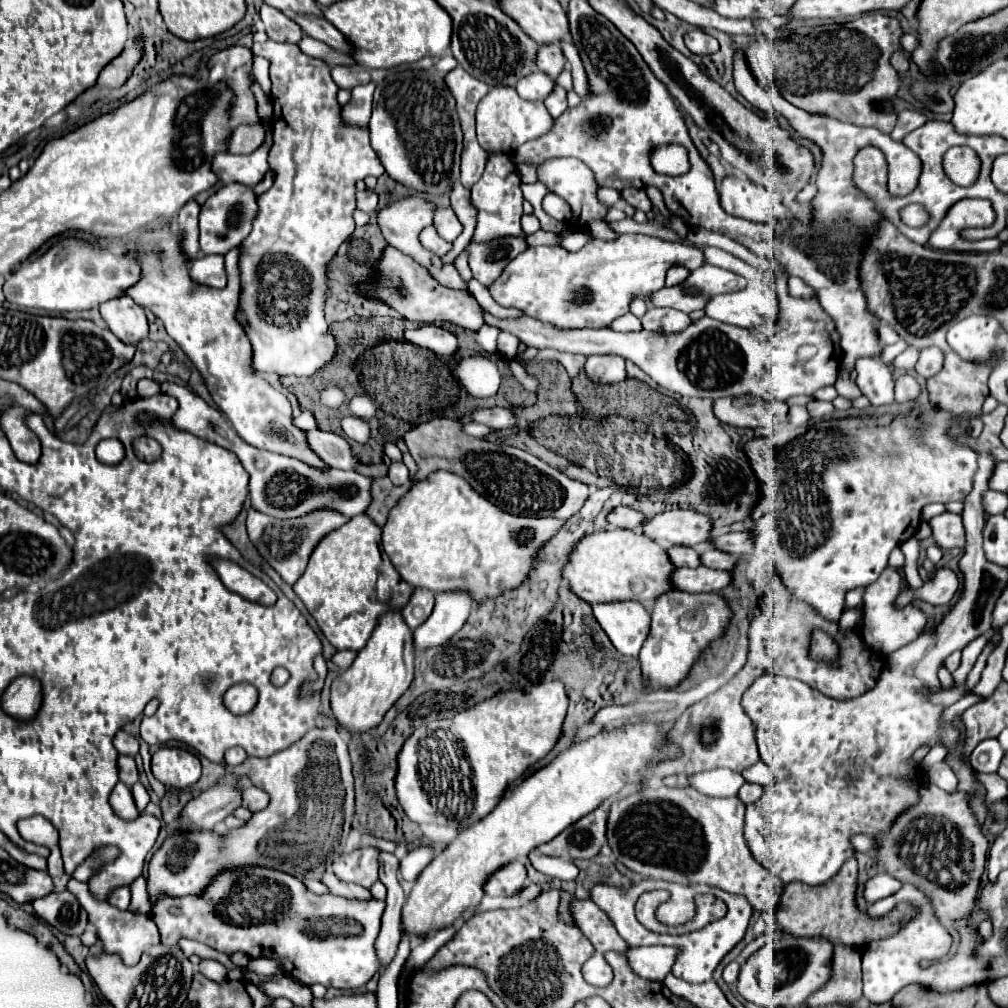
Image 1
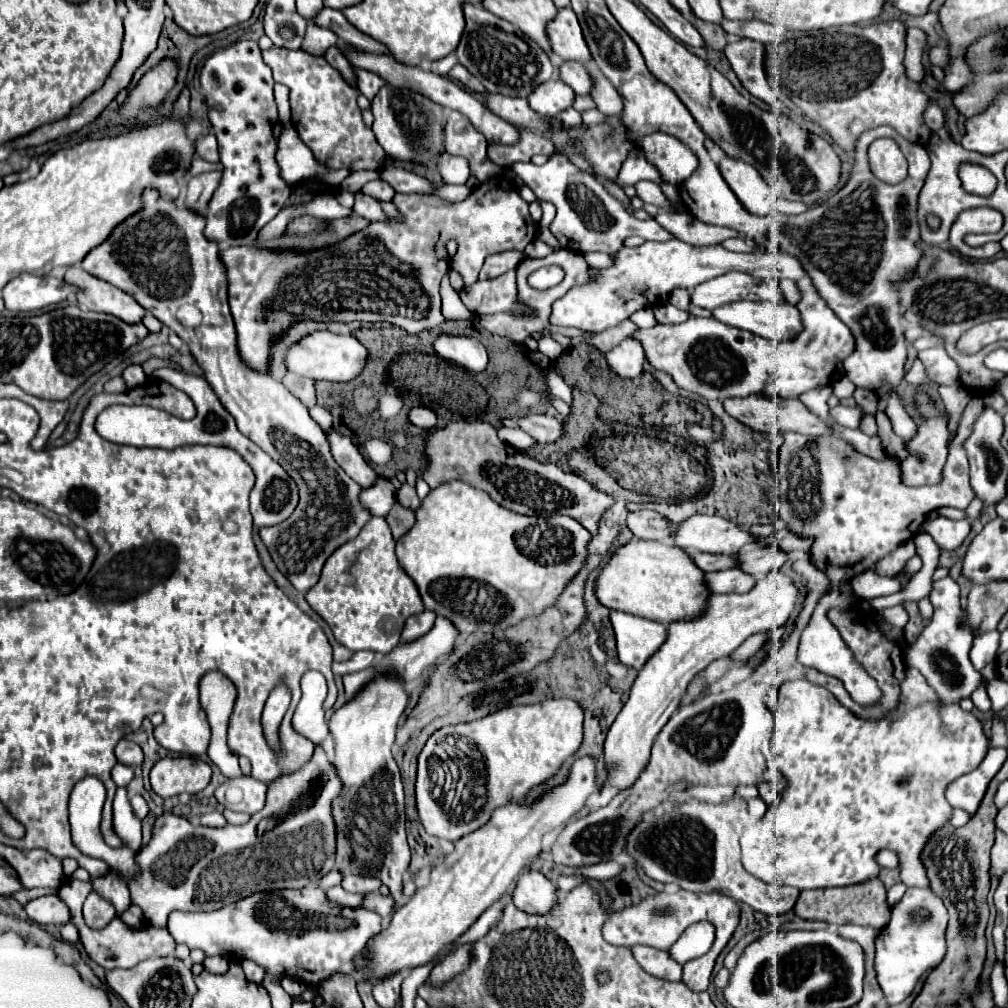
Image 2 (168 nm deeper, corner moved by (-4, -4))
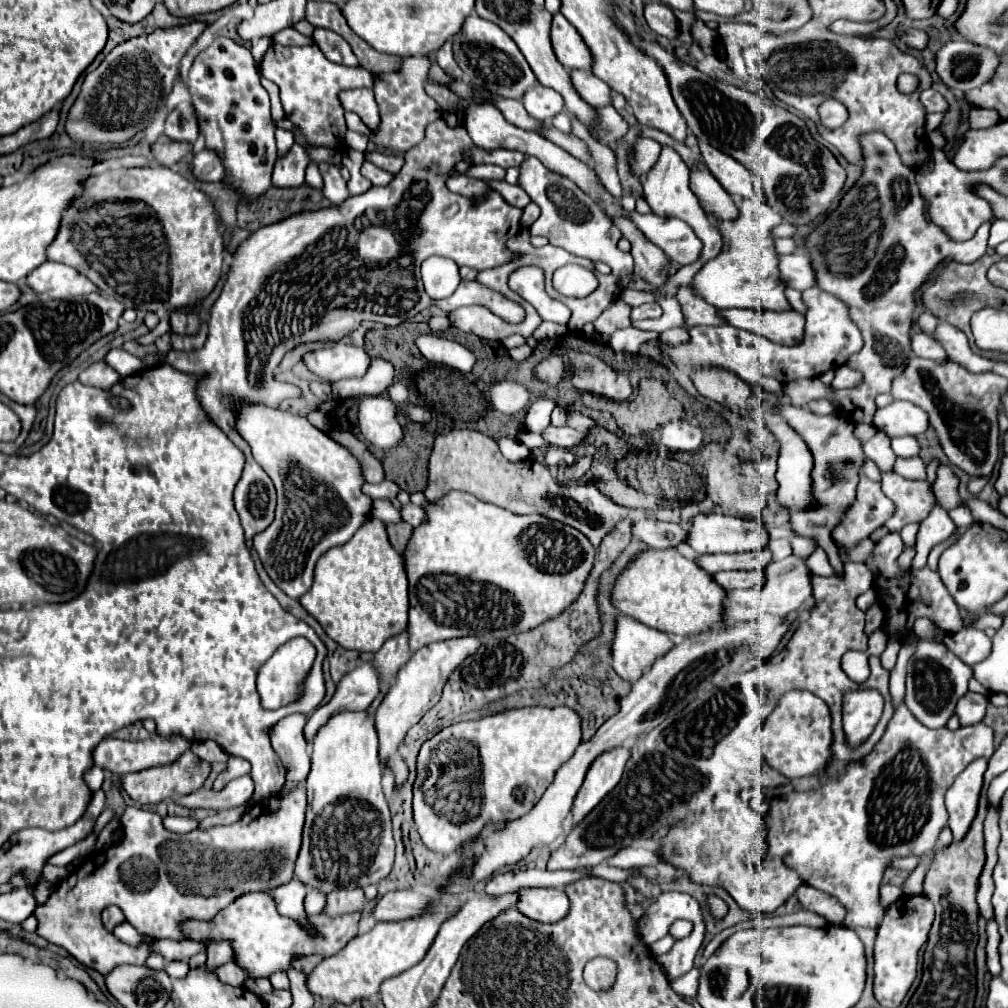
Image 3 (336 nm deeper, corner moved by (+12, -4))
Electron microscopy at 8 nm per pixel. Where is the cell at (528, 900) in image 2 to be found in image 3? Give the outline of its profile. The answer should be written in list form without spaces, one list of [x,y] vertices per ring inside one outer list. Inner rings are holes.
[[[524,888],[524,890],[520,890],[518,910],[536,922],[554,924],[568,914],[570,902],[568,902],[568,896],[564,890]]]

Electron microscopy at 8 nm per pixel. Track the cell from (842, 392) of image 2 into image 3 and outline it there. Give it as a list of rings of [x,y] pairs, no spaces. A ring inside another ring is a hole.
[[[844,364],[842,368],[836,370],[836,378],[832,380],[832,386],[834,388],[852,388],[852,386],[860,386],[860,382],[862,382],[862,374]]]

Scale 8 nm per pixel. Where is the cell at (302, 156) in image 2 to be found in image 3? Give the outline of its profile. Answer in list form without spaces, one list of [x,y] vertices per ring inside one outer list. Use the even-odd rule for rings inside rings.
[[[278,128],[276,130],[276,142],[278,142],[278,154],[286,154],[290,150],[290,146],[294,144],[294,134],[290,130]]]

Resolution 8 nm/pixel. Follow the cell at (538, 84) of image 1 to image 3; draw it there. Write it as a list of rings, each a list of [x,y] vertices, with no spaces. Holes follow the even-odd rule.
[[[536,84],[524,94],[524,108],[528,114],[532,114],[532,118],[550,122],[558,112],[564,110],[564,100],[556,90]]]

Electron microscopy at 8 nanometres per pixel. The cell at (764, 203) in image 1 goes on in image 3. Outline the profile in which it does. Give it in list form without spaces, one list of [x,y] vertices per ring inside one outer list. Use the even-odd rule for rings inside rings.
[[[700,142],[700,152],[704,158],[704,164],[728,194],[740,196],[740,198],[752,196],[754,188],[752,188],[750,172],[738,160],[716,150],[714,146],[708,146],[708,142]]]

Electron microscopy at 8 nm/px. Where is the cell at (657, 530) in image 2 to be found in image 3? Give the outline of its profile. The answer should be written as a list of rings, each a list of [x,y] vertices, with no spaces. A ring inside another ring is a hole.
[[[642,518],[642,520],[634,522],[632,532],[636,538],[646,542],[650,548],[658,548],[658,550],[676,548],[676,546],[684,544],[684,538],[688,536],[688,532],[682,530],[678,524],[650,520],[650,518]]]

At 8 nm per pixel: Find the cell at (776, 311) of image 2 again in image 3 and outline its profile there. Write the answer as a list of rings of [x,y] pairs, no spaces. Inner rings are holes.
[[[720,310],[730,326],[760,334],[776,344],[794,346],[804,338],[804,314],[790,312],[772,312],[772,310]]]

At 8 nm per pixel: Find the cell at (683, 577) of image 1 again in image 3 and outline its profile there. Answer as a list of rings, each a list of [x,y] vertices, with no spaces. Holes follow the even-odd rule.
[[[718,572],[714,574],[714,580],[726,588],[726,590],[736,590],[736,588],[752,588],[752,586],[764,586],[764,572]]]

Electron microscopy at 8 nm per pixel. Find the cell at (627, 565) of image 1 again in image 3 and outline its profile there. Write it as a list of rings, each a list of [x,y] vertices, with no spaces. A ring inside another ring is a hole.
[[[676,548],[648,550],[624,570],[612,592],[614,606],[642,624],[674,636],[692,636],[706,632],[724,618],[724,598],[728,592],[718,586],[712,574],[704,574],[694,560],[678,554]]]

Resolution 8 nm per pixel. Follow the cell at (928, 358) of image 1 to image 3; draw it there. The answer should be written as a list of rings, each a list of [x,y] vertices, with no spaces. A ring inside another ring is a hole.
[[[916,332],[912,336],[912,352],[920,358],[930,358],[930,360],[944,360],[946,358],[940,342],[926,332]]]

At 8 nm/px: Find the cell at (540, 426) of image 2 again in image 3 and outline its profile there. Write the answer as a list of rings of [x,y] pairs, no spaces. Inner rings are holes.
[[[550,426],[546,432],[544,432],[544,438],[548,440],[548,444],[552,446],[560,446],[560,448],[574,448],[574,446],[580,446],[588,434],[586,432],[578,432],[574,428],[568,428],[568,426],[562,426],[562,428],[554,428]]]

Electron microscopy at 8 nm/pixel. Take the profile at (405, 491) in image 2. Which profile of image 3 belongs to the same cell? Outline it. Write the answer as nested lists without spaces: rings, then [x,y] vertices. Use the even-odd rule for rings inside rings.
[[[408,504],[408,506],[404,506],[404,508],[402,508],[402,518],[404,518],[410,526],[418,528],[420,524],[424,524],[424,522],[426,522],[426,512],[424,512],[422,508],[414,506],[414,504]]]

